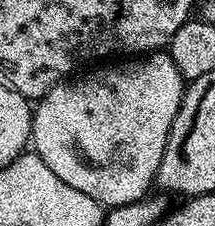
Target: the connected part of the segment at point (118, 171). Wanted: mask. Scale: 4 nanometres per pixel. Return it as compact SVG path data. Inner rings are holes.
M164 50L140 56L134 63L134 67L97 71L82 79L73 77L56 83L33 107L32 150L59 181L67 181L71 189L87 193L87 197L106 209L137 203L150 194L149 186L154 186L159 161L163 161L163 149L167 149L167 137L187 86L179 69L175 69L175 61Z

